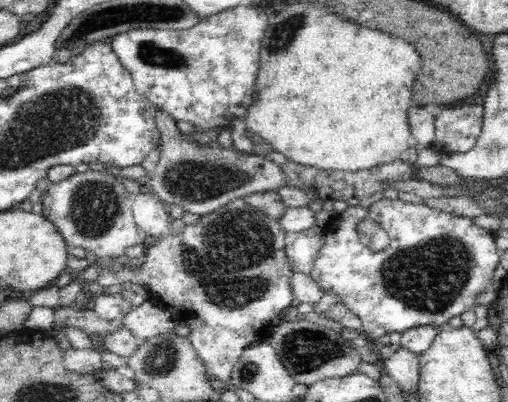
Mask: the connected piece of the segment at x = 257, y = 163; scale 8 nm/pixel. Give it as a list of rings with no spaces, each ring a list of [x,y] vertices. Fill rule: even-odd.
[[[163,111],[156,113],[156,124],[161,134],[157,147],[160,158],[149,174],[149,183],[151,191],[167,206],[175,203],[185,212],[201,216],[227,205],[233,199],[287,186],[283,168],[262,155],[261,150],[237,151],[232,146],[215,148],[193,142],[188,136],[179,134],[177,120]]]

